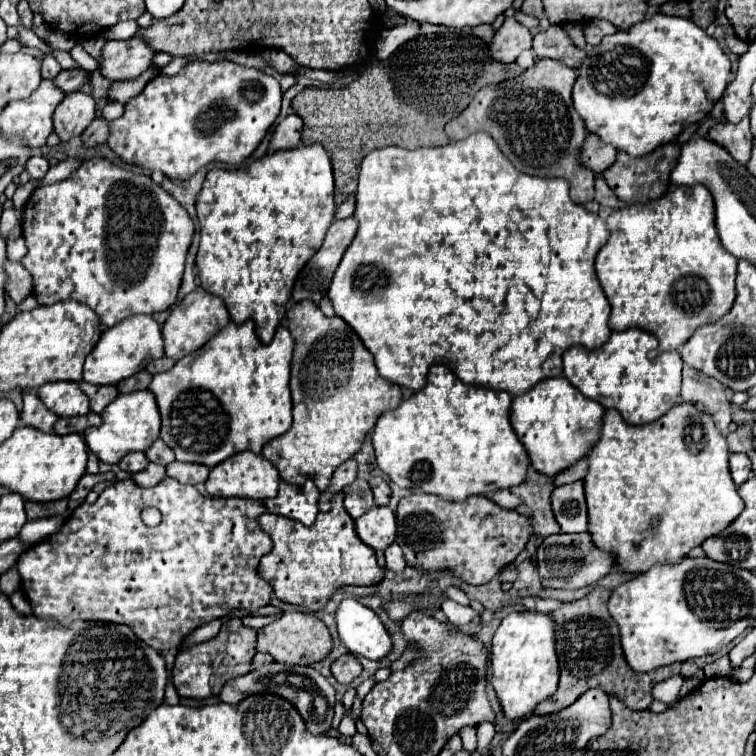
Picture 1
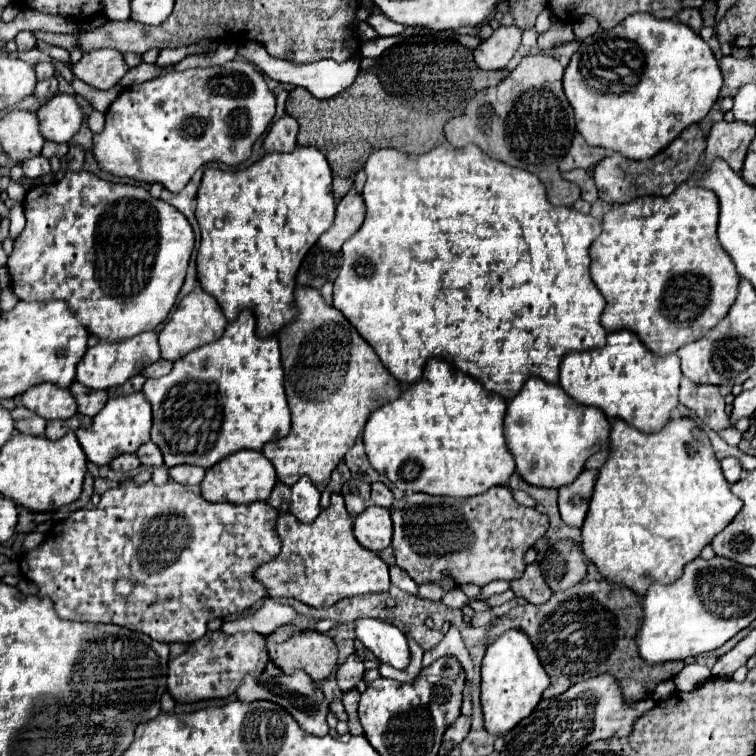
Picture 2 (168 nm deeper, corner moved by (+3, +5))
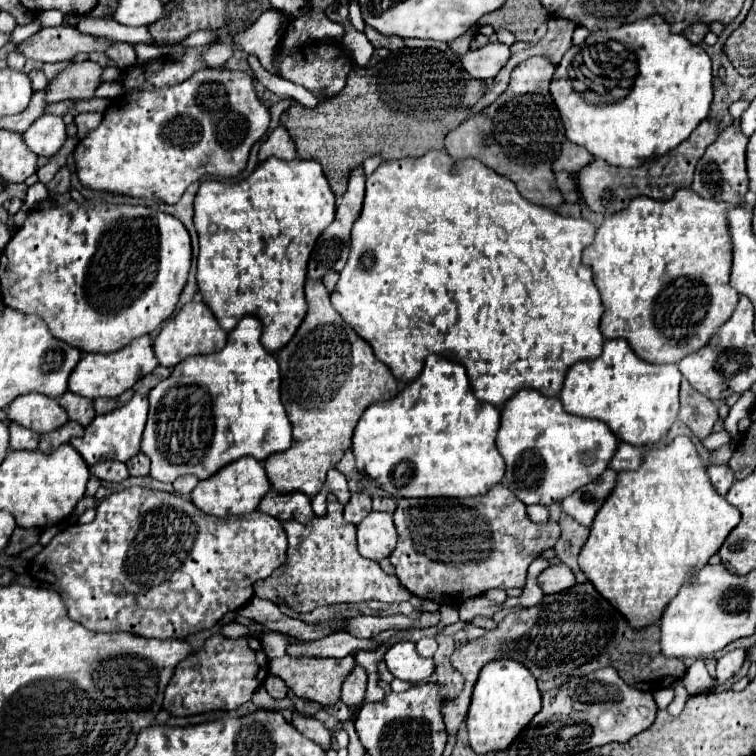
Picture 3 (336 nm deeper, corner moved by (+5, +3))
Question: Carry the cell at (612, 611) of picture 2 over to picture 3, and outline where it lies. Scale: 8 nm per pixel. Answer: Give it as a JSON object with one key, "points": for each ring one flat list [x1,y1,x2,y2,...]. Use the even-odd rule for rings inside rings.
{"points":[[591,582,577,584,565,592,545,596,533,608,521,608,507,614,495,630,487,630,481,638,471,640,453,652,451,664,463,674,465,688,455,700,445,702,443,706,449,736,457,736,459,726,467,716,471,690,477,682,479,670,485,662,495,658,515,658,525,664,537,678,541,692,549,692,555,686,569,682,573,676,585,676,605,666,613,666,629,686,645,692,673,686,673,682,685,674,685,666,679,658,665,658,661,654,657,624,633,628]]}

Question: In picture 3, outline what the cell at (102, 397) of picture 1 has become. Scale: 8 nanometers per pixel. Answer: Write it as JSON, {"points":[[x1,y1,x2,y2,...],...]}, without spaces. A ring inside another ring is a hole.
{"points":[[65,392,63,396,59,396,57,400,69,414,69,420,79,422,81,426,87,426,93,418,95,418,95,408,93,408,93,400,73,394,73,392]]}

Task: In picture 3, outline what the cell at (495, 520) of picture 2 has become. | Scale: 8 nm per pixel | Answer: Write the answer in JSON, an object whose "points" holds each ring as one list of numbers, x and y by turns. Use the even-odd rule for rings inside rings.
{"points":[[501,484,493,486,485,496,465,500,401,498,397,502,397,510,393,512,393,522,399,540,389,560,395,566,395,576,399,582,419,598,455,608,461,606,467,598,479,596,491,588,523,588,529,564,539,556,539,552,553,548,561,532,557,522,533,522,525,512,525,504]]}

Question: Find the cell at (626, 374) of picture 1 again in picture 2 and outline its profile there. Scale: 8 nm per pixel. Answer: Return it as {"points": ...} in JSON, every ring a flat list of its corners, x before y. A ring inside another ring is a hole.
{"points":[[617,330,607,336,607,344,603,348,587,350,587,352,575,352,565,356,561,362,561,380,559,386,575,398,579,404,587,404,593,408,599,408,603,414,609,418,619,418,631,426,635,426,639,432,651,434,659,432,667,420,671,418,671,410,679,404,679,380,681,380,681,368,679,368,679,356,669,354,669,356,655,356,651,354,641,340,629,332,629,330]]}

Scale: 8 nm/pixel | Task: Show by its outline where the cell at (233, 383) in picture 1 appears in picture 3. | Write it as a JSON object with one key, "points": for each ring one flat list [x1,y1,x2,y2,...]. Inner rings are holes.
{"points":[[253,316,241,318,221,352,189,356,179,362,171,376,159,382,149,392,149,420,143,432,141,452,151,458,151,476,161,482,173,482,183,474,193,474,199,480,213,476,219,468,243,456,267,458,291,446,291,422,281,404,281,376,273,354,261,342,261,322]]}

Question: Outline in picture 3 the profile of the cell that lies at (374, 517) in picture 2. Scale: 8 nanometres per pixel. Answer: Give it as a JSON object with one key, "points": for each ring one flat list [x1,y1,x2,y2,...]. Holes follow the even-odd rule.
{"points":[[371,512,361,524,357,524,359,554,369,560,387,558,397,544,397,532,389,512]]}

